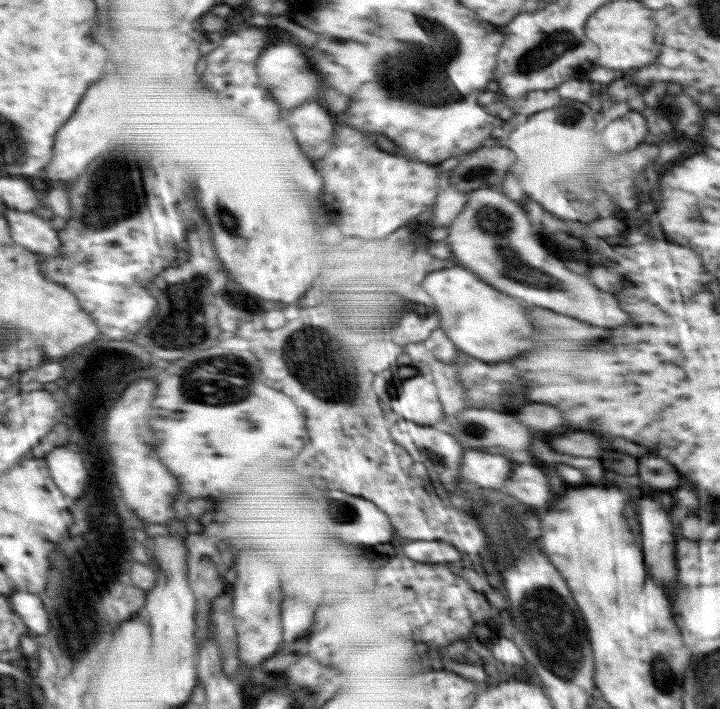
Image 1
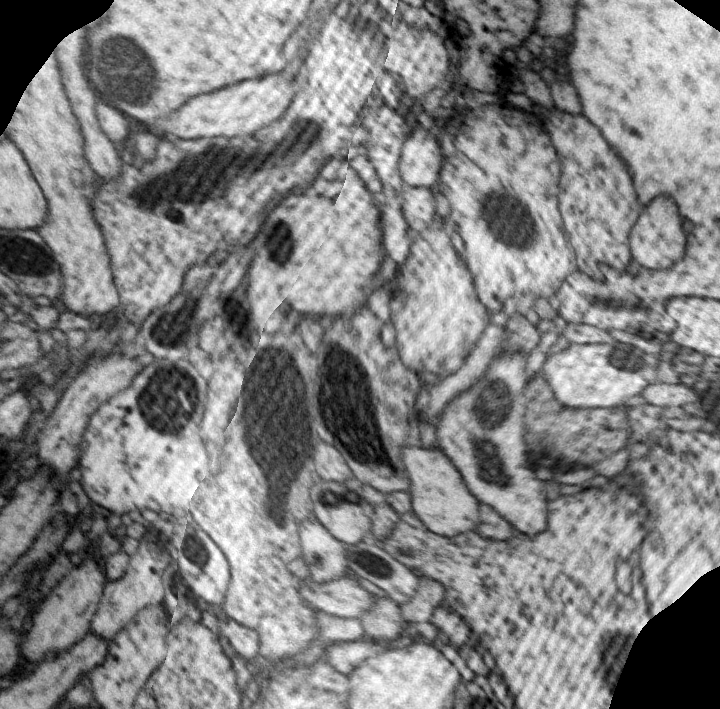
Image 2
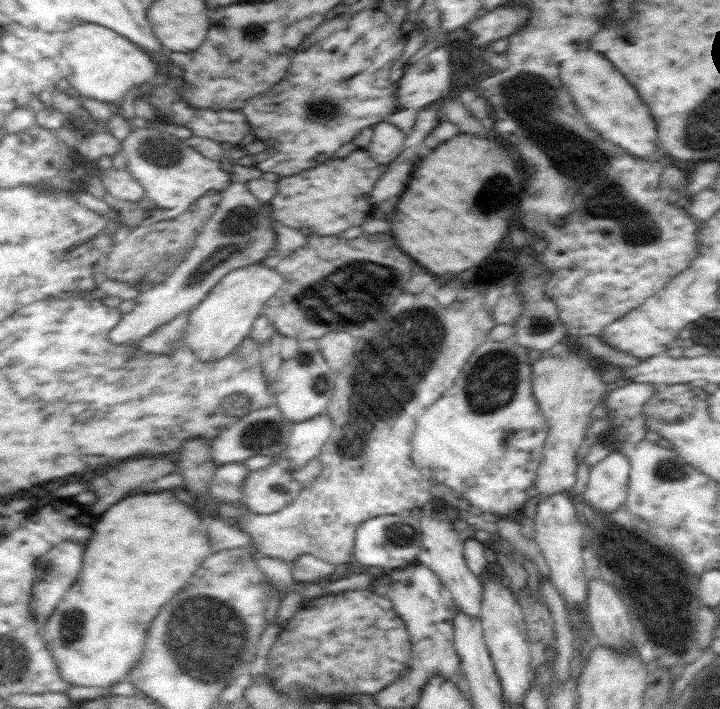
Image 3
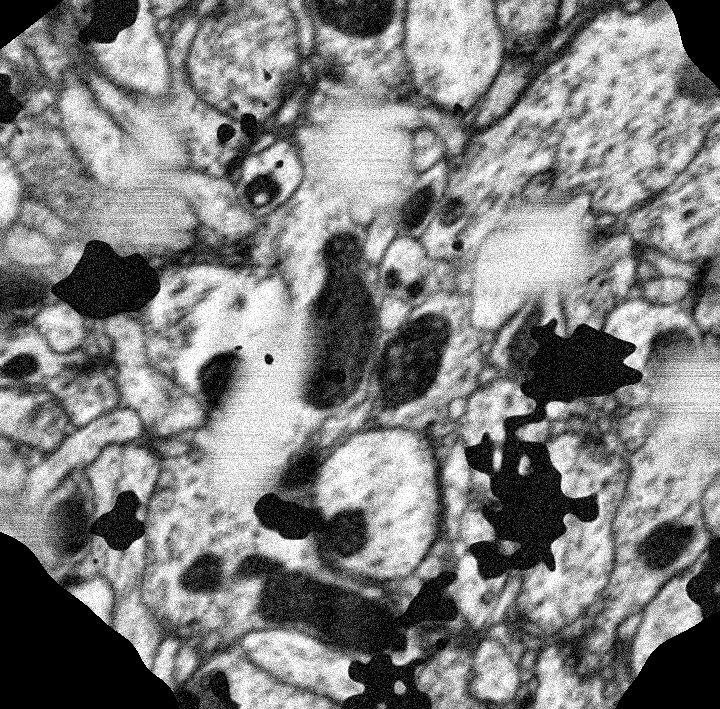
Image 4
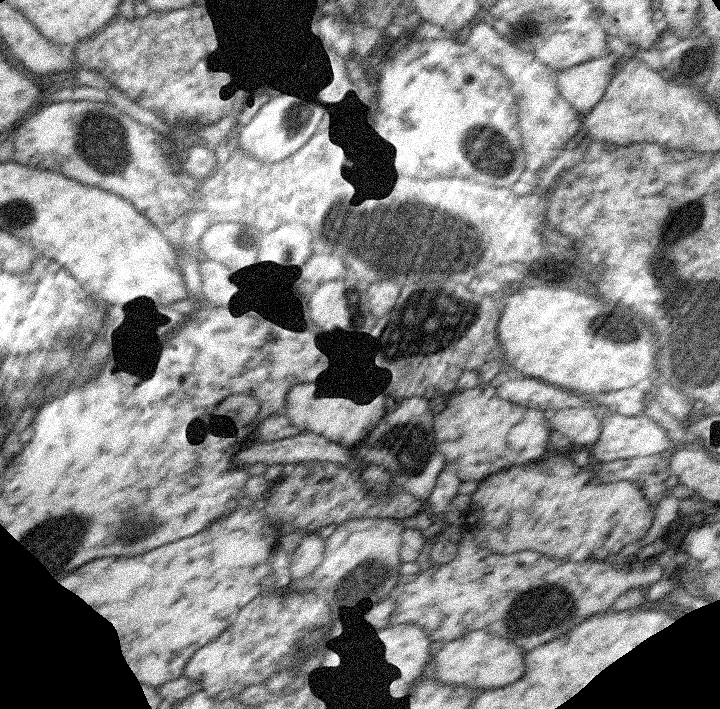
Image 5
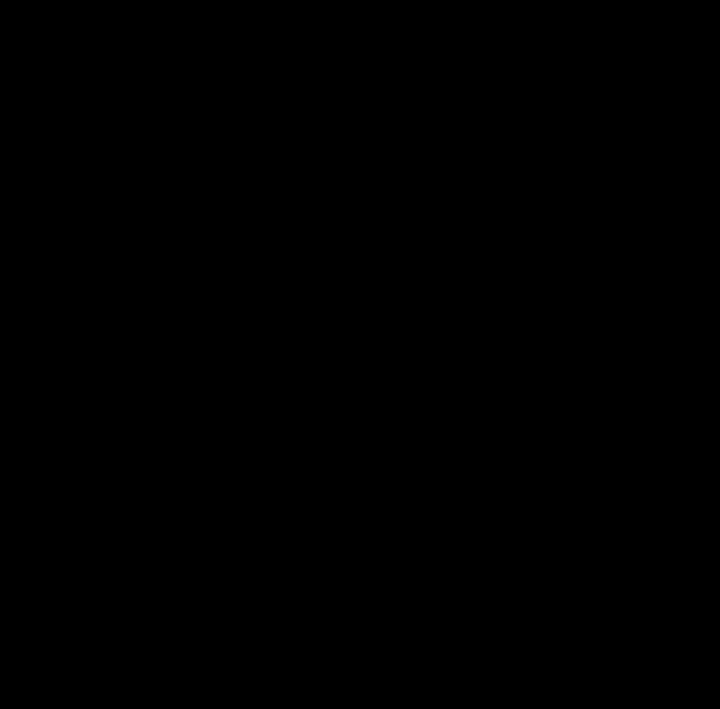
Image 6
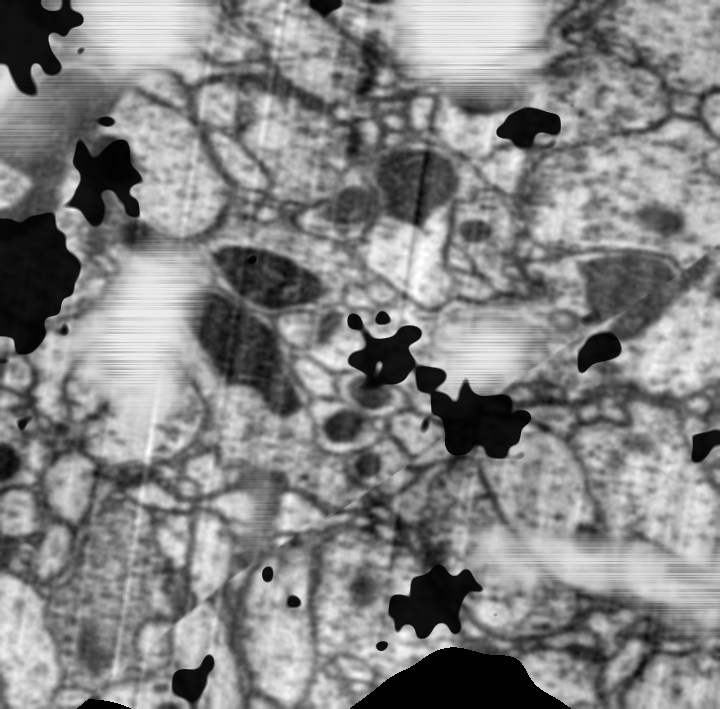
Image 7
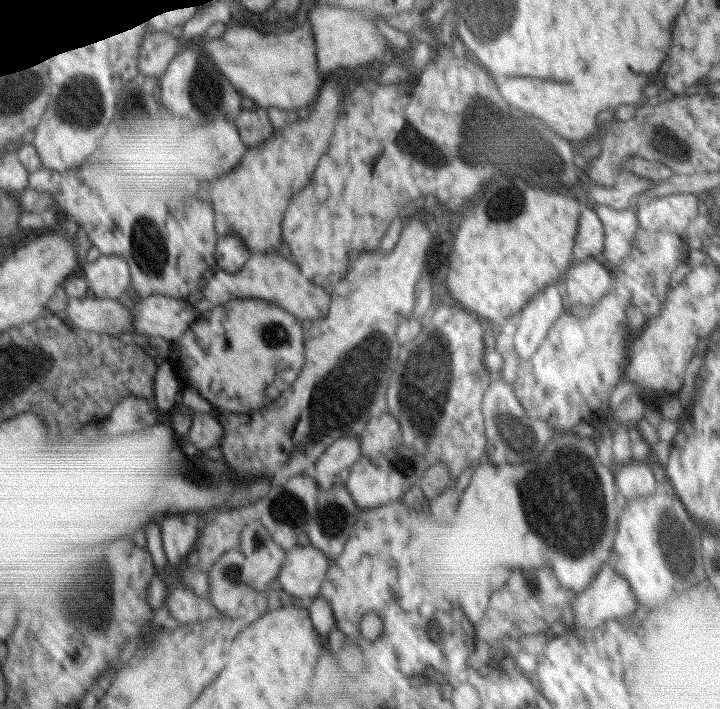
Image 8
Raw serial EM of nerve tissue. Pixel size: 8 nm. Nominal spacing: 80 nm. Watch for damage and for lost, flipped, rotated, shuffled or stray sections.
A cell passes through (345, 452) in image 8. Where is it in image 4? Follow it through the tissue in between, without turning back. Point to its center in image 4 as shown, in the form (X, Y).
(381, 229)

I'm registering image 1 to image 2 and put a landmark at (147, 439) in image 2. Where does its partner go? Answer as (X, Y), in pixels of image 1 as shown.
(225, 416)

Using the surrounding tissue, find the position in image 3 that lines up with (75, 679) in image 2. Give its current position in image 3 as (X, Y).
(477, 678)

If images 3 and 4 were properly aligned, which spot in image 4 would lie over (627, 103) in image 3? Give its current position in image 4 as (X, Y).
(281, 664)

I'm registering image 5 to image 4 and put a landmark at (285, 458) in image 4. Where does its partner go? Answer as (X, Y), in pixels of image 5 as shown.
(542, 247)

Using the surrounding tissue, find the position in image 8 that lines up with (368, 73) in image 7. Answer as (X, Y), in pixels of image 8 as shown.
(656, 409)

